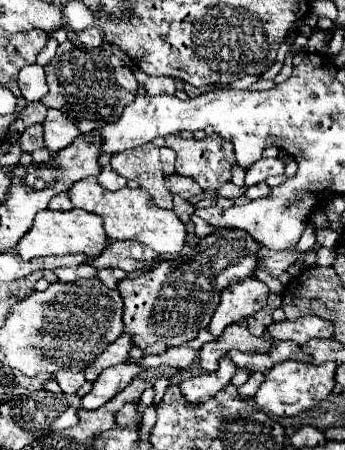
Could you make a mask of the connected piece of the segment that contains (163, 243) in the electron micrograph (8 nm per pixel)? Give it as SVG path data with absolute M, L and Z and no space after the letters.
M87 177L77 181L69 191L67 191L71 203L77 209L85 209L85 211L93 211L95 215L99 215L103 219L103 227L109 239L133 239L139 241L147 247L151 247L155 253L159 255L175 255L183 249L185 245L185 225L175 217L173 211L169 209L161 209L157 205L153 205L149 193L145 193L145 189L137 187L137 189L121 189L121 191L107 191L99 185L99 181L95 177Z

